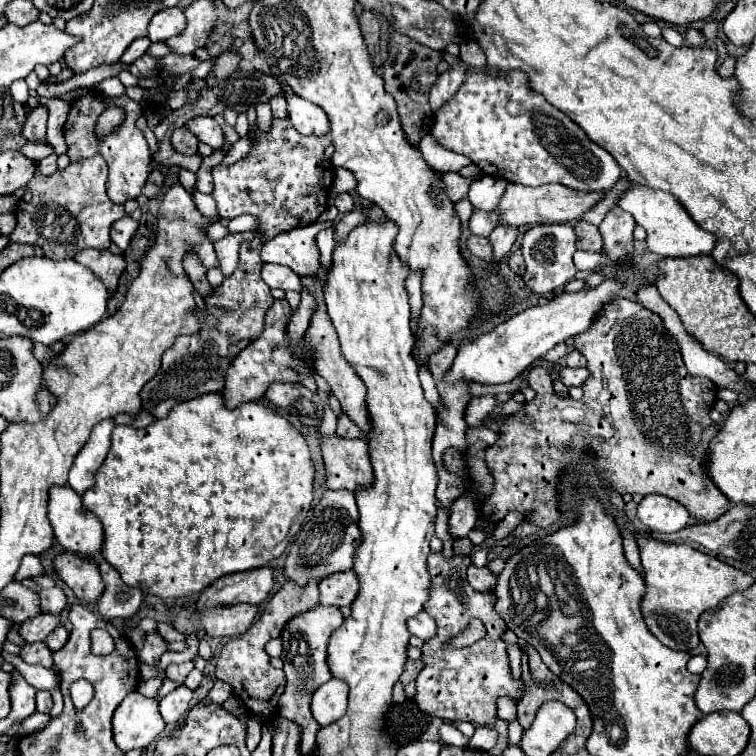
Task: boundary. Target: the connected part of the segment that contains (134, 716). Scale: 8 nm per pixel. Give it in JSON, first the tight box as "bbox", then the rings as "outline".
{"bbox":[114,691,166,751],"outline":[[[134,691],[114,711],[114,741],[122,751],[144,749],[160,737],[166,723],[158,713],[158,701]]]}

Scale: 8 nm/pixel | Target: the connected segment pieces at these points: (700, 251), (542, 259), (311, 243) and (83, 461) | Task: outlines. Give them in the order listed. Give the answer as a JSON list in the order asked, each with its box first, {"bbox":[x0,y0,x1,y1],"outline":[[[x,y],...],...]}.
[{"bbox":[618,185,716,257],"outline":[[[636,185],[620,199],[618,205],[624,211],[628,211],[640,227],[644,227],[644,231],[648,233],[646,243],[652,253],[658,253],[662,257],[694,257],[694,255],[710,255],[716,245],[714,233],[702,231],[702,227],[694,223],[694,219],[670,193]]]},{"bbox":[522,223,576,295],"outline":[[[558,223],[558,225],[530,227],[522,239],[522,253],[526,261],[526,273],[522,275],[524,283],[538,295],[546,295],[556,287],[566,285],[576,275],[576,267],[572,263],[574,251],[576,251],[576,235],[572,225]]]},{"bbox":[262,221,334,277],"outline":[[[332,221],[314,223],[304,229],[292,229],[276,235],[274,239],[264,243],[262,261],[286,265],[300,277],[318,275],[322,265],[320,265],[320,251],[316,245],[316,233],[320,229],[332,226],[334,226]]]},{"bbox":[68,419,114,493],"outline":[[[104,419],[98,425],[94,425],[88,441],[76,455],[70,473],[68,473],[68,485],[76,493],[86,493],[94,485],[94,475],[100,469],[102,461],[106,459],[106,453],[110,449],[110,433],[114,429],[112,419]]]}]

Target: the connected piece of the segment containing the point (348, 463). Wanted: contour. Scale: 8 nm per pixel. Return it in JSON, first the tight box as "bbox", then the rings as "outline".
{"bbox":[322,435,374,493],"outline":[[[332,435],[322,443],[328,489],[346,489],[356,493],[374,477],[366,439],[342,439]]]}

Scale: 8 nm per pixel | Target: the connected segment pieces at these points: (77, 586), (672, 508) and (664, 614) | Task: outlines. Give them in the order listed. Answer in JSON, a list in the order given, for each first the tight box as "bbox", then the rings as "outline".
[{"bbox":[56,551,104,605],"outline":[[[64,551],[56,557],[58,577],[74,591],[80,603],[96,605],[104,593],[104,583],[98,571],[96,561],[78,557],[74,553]]]},{"bbox":[638,493,690,533],"outline":[[[656,493],[642,497],[642,501],[638,503],[638,517],[646,527],[660,533],[680,531],[690,521],[690,513],[684,505]]]},{"bbox":[638,535,754,651],"outline":[[[650,535],[638,537],[640,557],[644,565],[644,581],[646,581],[646,597],[642,601],[642,615],[648,629],[658,637],[666,647],[678,651],[690,651],[698,647],[698,619],[704,611],[714,609],[728,595],[736,591],[748,589],[754,583],[750,573],[744,573],[716,557],[700,553],[690,545],[670,545],[664,541],[656,541]]]}]

